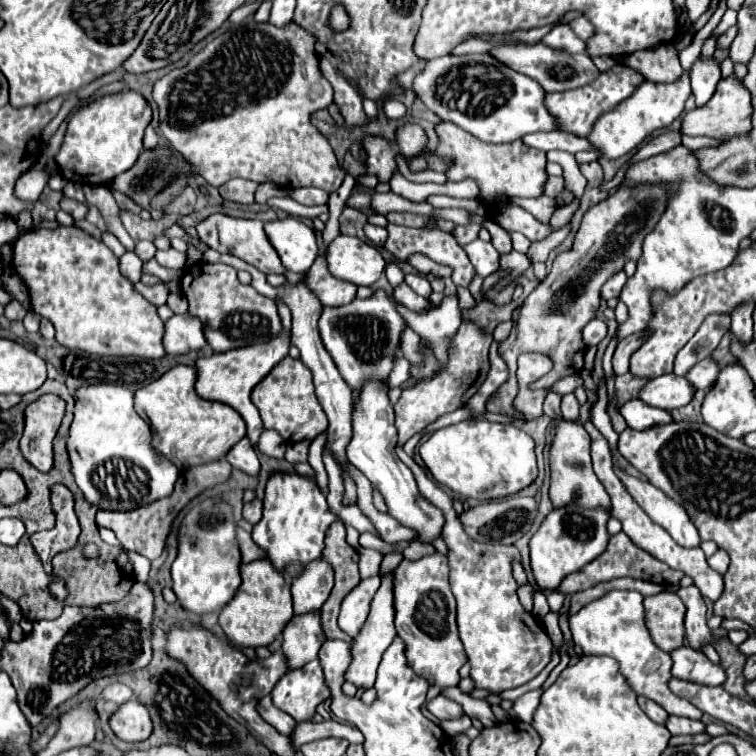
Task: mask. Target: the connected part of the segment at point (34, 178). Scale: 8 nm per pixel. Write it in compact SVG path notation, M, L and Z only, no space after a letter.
M31 168L17 180L14 189L15 196L21 200L35 202L48 184L48 180L44 171Z

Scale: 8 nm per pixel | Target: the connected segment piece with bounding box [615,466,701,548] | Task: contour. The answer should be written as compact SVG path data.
M615 466L615 474L619 476L627 492L637 500L637 504L649 514L649 518L659 526L663 526L677 544L685 548L695 548L701 544L697 528L693 526L691 518L687 516L687 510L681 504L673 502L673 498L665 496L659 488L655 488L647 480L629 476L617 466Z

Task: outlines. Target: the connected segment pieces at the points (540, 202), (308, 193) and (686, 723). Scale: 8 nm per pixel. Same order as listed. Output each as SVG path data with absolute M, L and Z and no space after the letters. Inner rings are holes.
M542 195L538 198L509 198L510 203L525 208L531 212L535 218L541 222L549 223L550 219L557 209L557 203L555 199L546 195Z
M299 188L299 190L289 190L287 196L293 198L293 200L297 200L299 204L305 204L305 206L327 204L327 198L329 198L329 194L325 194L325 190L319 190L319 188Z
M669 715L665 726L672 736L695 735L705 732L706 728L701 720L692 720L673 715Z

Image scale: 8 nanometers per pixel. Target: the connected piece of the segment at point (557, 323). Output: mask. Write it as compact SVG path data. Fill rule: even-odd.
M677 182L661 184L661 186L633 186L633 190L619 190L587 210L581 228L575 236L573 248L555 258L547 278L513 312L511 336L499 346L499 354L509 366L509 380L487 402L489 412L509 414L513 420L523 420L521 414L513 410L513 398L519 392L519 384L515 376L517 356L523 352L541 352L553 360L551 372L529 384L529 388L533 390L547 388L563 376L581 372L583 354L585 354L585 344L581 342L581 330L589 320L593 320L599 308L601 286L617 270L623 268L627 258L637 260L641 256L641 244L645 234L653 230L657 218L661 218L669 198L673 198L675 192L677 192Z

